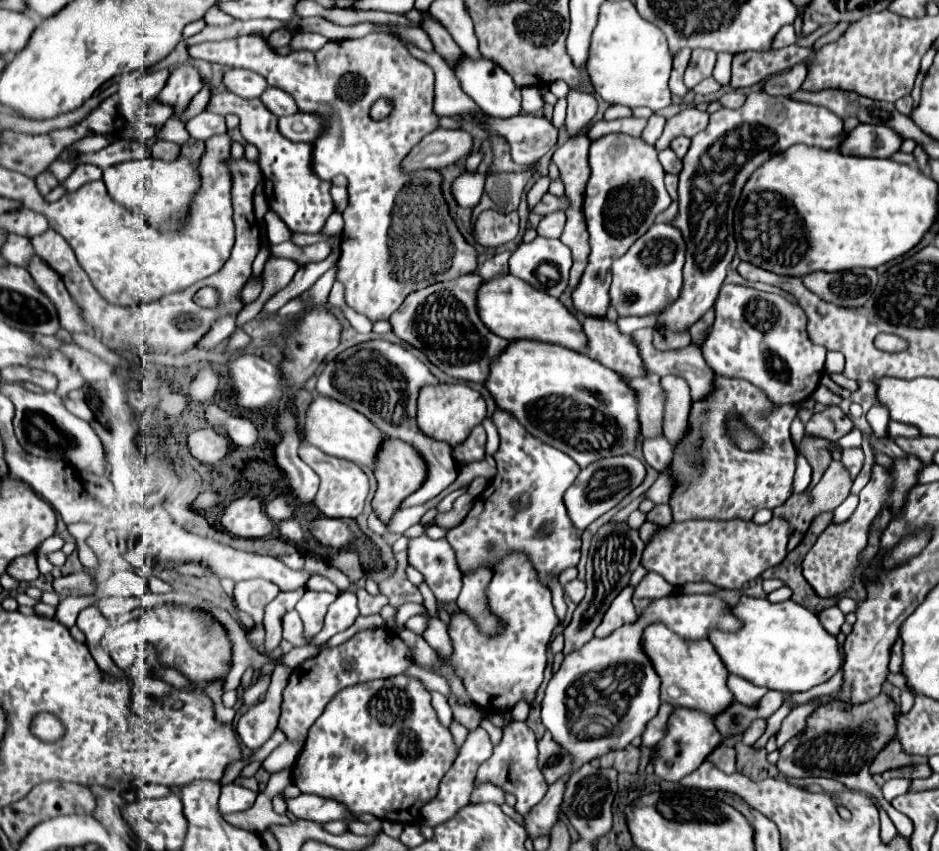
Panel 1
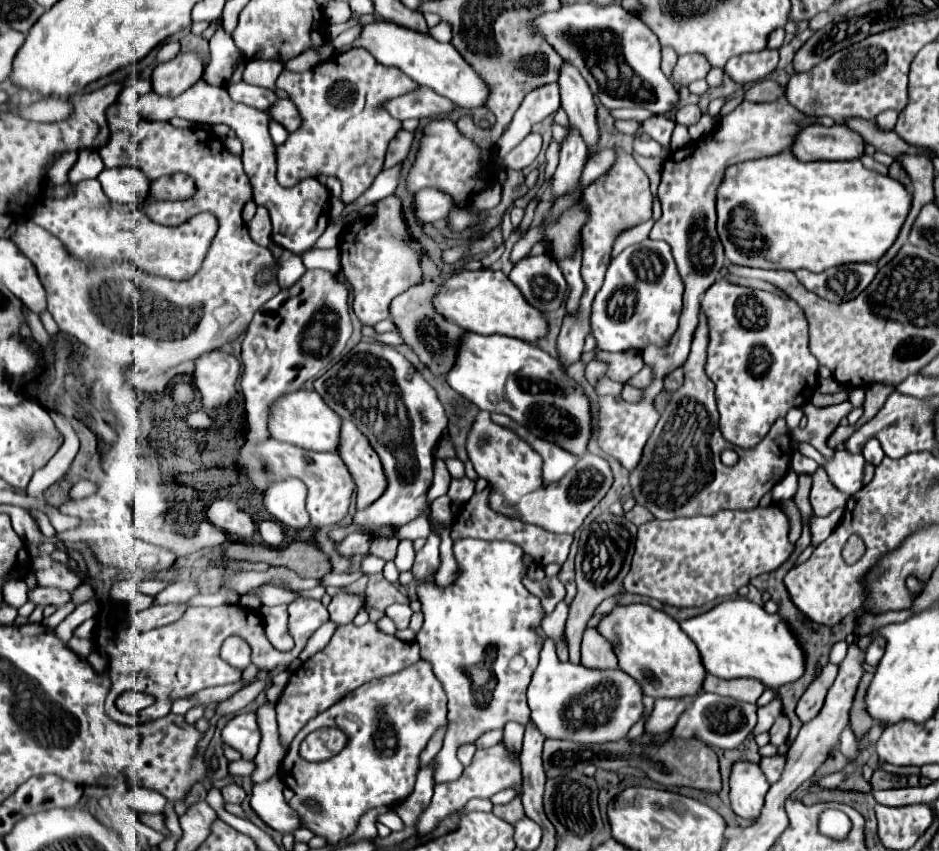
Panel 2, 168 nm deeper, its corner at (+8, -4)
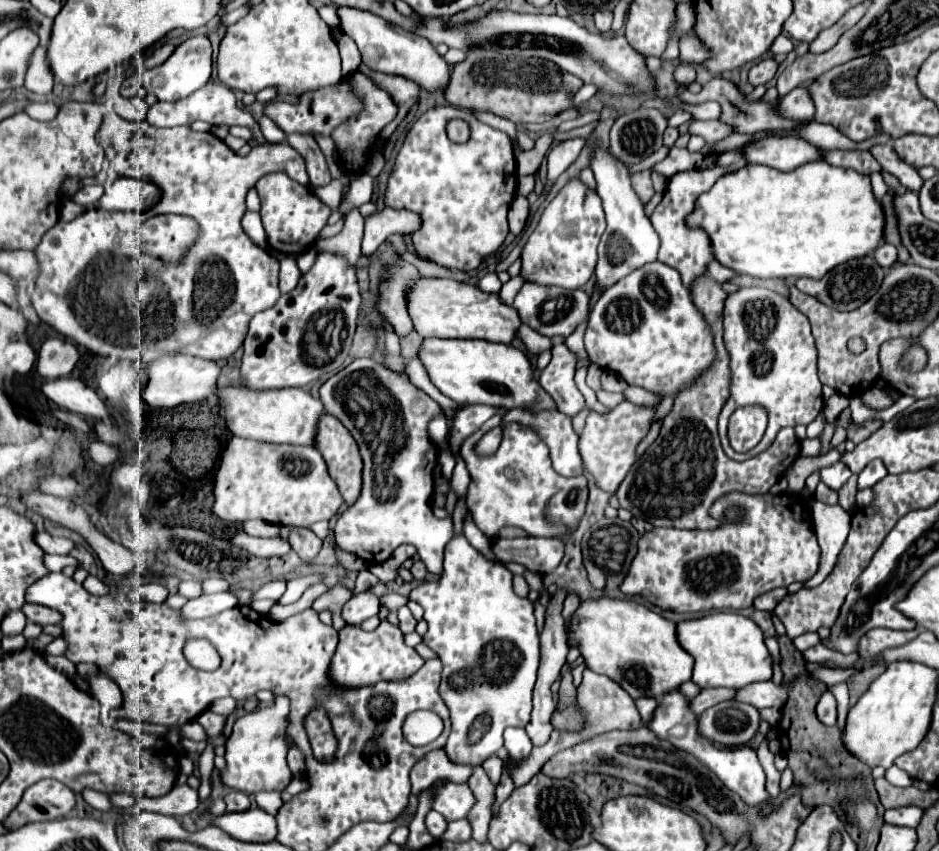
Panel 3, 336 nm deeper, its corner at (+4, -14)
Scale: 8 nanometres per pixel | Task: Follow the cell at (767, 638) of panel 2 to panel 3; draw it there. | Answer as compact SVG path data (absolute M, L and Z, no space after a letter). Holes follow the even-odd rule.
M711 612L703 618L683 620L677 624L677 642L695 660L691 680L699 688L743 688L751 682L771 680L771 656L765 648L763 632L747 616L733 612Z

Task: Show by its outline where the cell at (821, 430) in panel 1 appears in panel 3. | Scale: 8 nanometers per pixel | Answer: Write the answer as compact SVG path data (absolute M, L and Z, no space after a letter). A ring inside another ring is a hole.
M831 448L827 454L815 456L815 458L807 458L807 456L799 456L785 472L787 484L789 484L789 492L801 492L805 488L805 480L807 476L811 476L813 472L819 472L825 466L831 466L835 462L840 461L841 454Z

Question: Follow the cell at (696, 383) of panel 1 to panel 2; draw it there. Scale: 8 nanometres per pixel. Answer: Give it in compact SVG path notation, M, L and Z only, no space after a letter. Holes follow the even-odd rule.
M623 350L623 352L597 352L599 358L609 362L607 376L615 382L625 384L631 376L635 376L643 368L643 356L637 350Z

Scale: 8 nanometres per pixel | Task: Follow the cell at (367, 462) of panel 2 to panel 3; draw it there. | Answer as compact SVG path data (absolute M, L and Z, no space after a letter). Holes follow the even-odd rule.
M321 414L315 434L315 448L327 462L329 476L339 486L339 492L347 506L355 502L361 490L361 468L359 448L351 438L349 430L331 414Z

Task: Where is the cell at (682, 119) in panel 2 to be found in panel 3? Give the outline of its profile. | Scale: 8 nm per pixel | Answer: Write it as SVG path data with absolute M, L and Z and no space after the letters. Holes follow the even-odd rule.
M693 120L691 122L691 128L689 128L691 134L697 134L697 136L703 136L707 140L703 152L709 148L709 144L729 136L733 132L733 128L721 120L707 120L707 122L701 122L701 120Z

